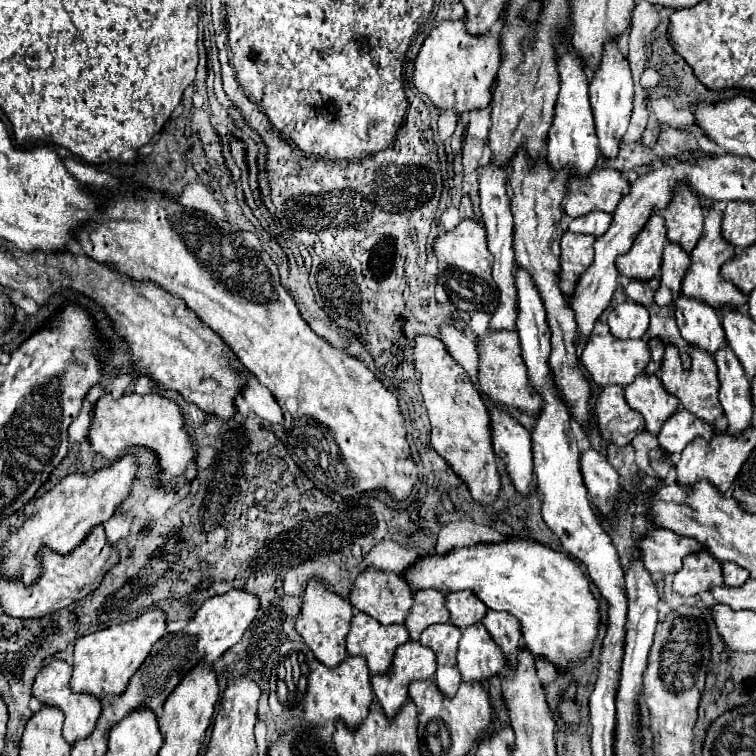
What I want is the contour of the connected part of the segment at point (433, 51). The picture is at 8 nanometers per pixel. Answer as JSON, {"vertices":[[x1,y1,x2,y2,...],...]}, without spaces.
{"vertices":[[446,20,438,24,424,40,416,60,412,82,416,90,440,110,452,110,462,116,470,110,482,110,490,104,490,88,500,66,498,32,492,30,484,36,468,36,464,20]]}

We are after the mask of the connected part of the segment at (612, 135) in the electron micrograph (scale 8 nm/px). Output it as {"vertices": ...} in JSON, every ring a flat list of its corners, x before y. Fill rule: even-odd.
{"vertices":[[616,42,606,44,606,52,602,58,602,66,596,70,590,82,590,104,594,112,594,122,596,122,596,136,600,142,600,154,604,158,616,158,618,156,618,146,622,142,622,136,628,130,630,124,630,114,632,114,632,76,628,68,628,60,620,52]]}

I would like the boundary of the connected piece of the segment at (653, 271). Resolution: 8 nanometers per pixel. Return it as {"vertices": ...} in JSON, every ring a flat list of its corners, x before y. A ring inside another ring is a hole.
{"vertices":[[652,214,648,224,642,228,632,248,618,256,616,266,624,280,648,282,660,272,662,252,666,244,666,228,664,220,658,214]]}

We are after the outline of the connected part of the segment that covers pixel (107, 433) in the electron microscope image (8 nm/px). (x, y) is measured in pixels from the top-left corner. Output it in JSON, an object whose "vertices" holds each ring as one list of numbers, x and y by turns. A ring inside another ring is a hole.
{"vertices":[[104,394,94,404,94,416,88,430,88,442,94,452,100,452,104,458,114,460,120,452,134,448,134,446,146,446,156,450,162,466,162,484,166,486,172,478,184,474,188,462,194,458,194,444,188,434,188,428,184,424,182,410,176,402,166,400,160,394,124,394,122,398,112,398,110,394]]}

